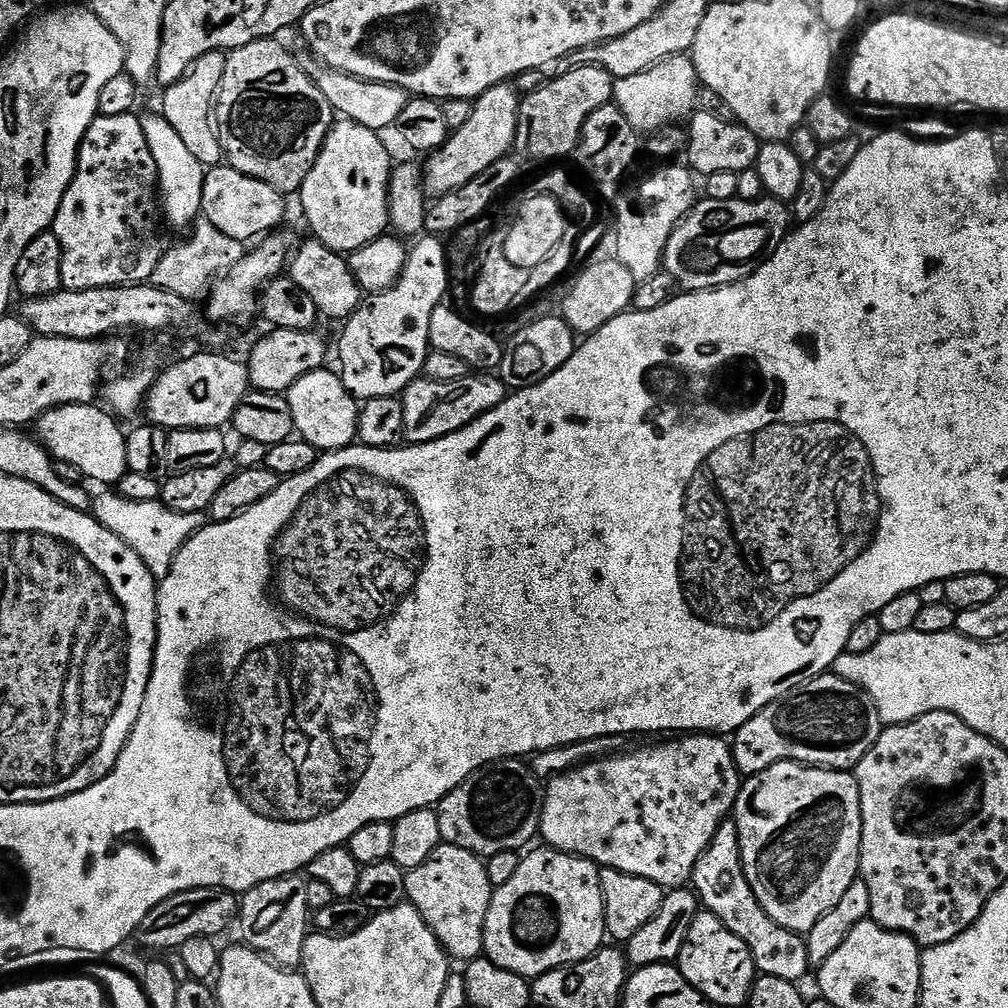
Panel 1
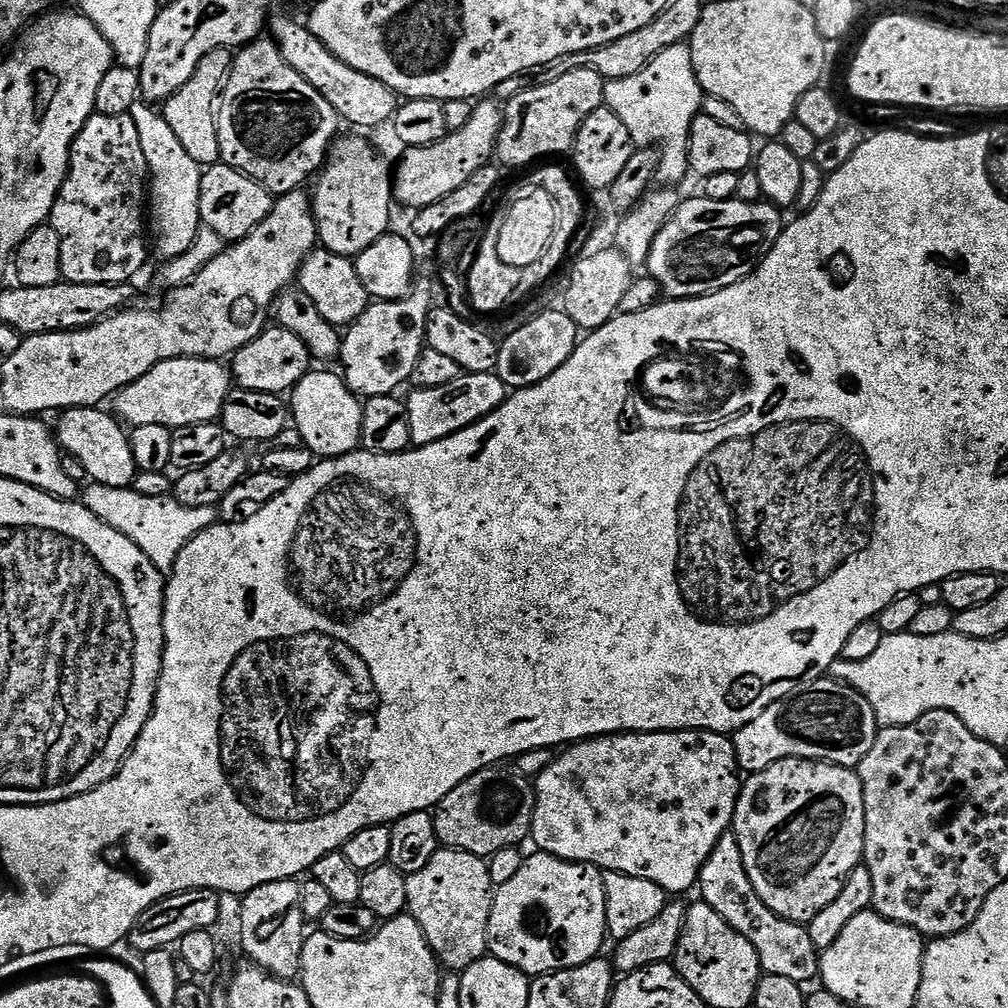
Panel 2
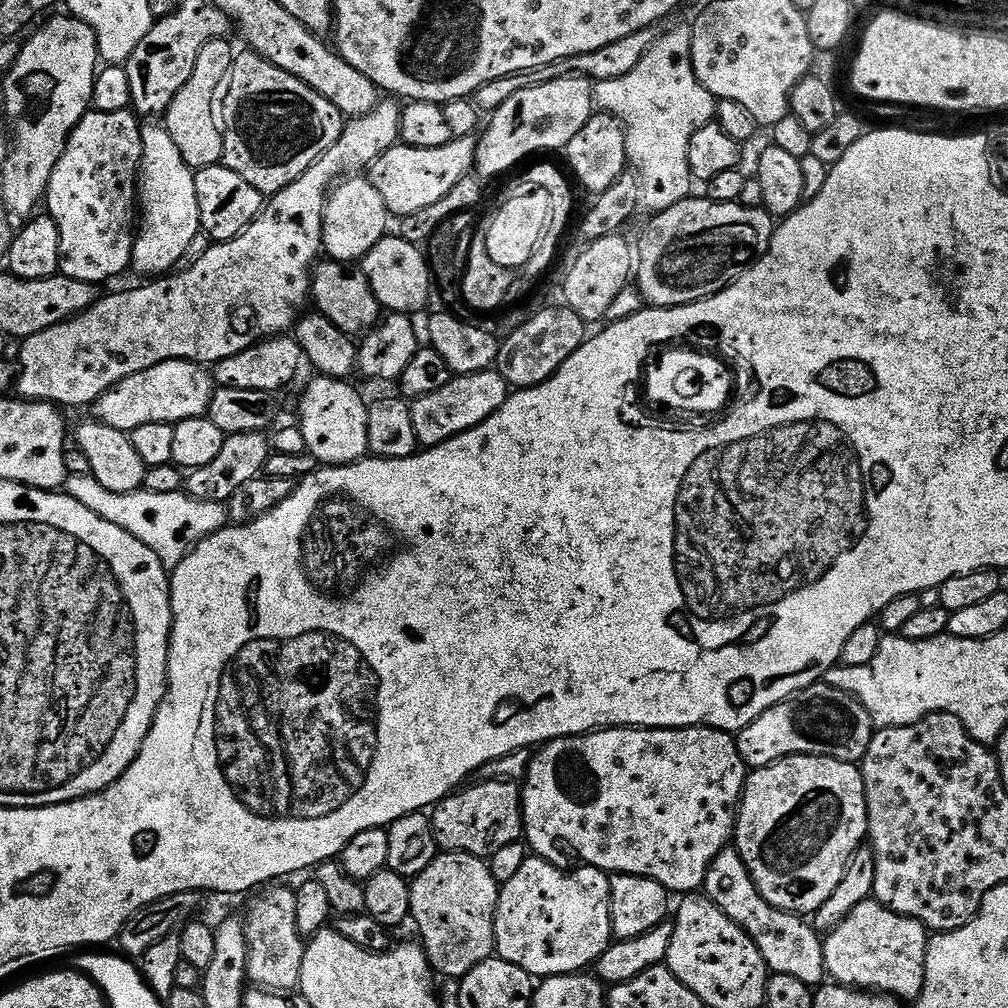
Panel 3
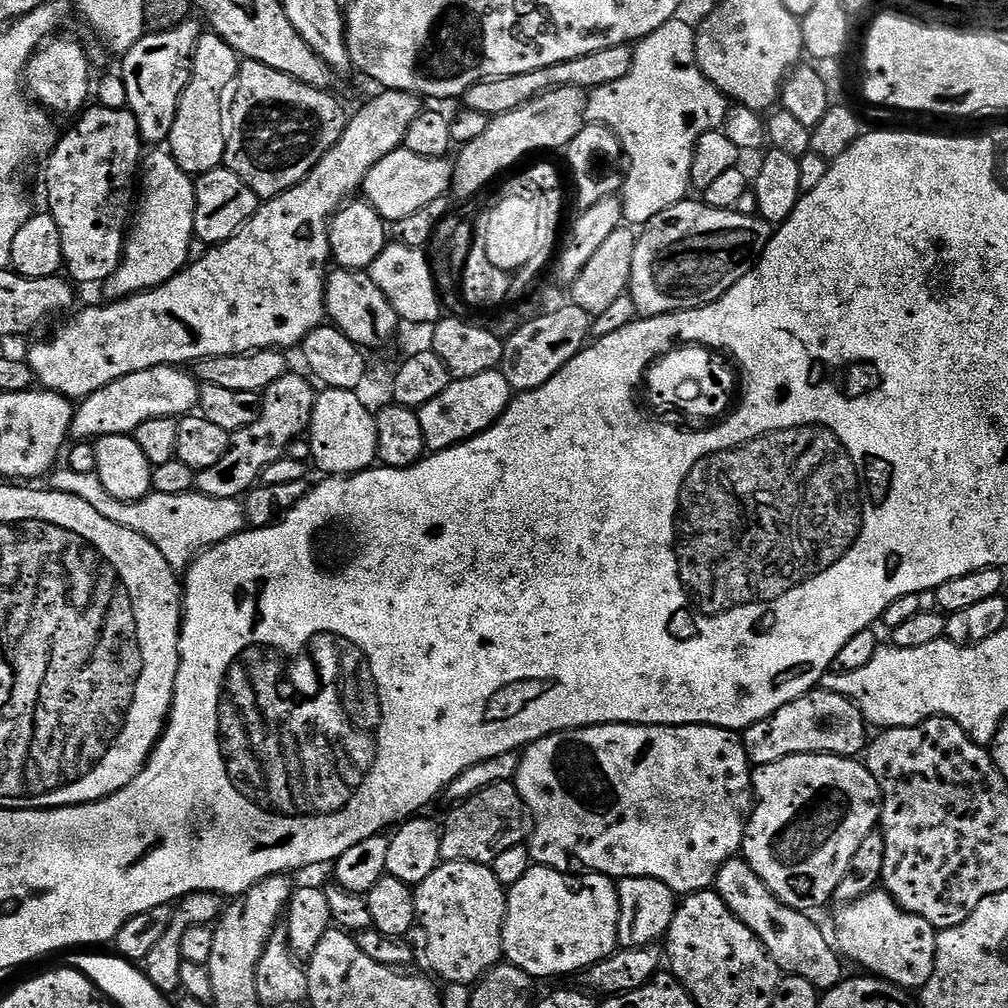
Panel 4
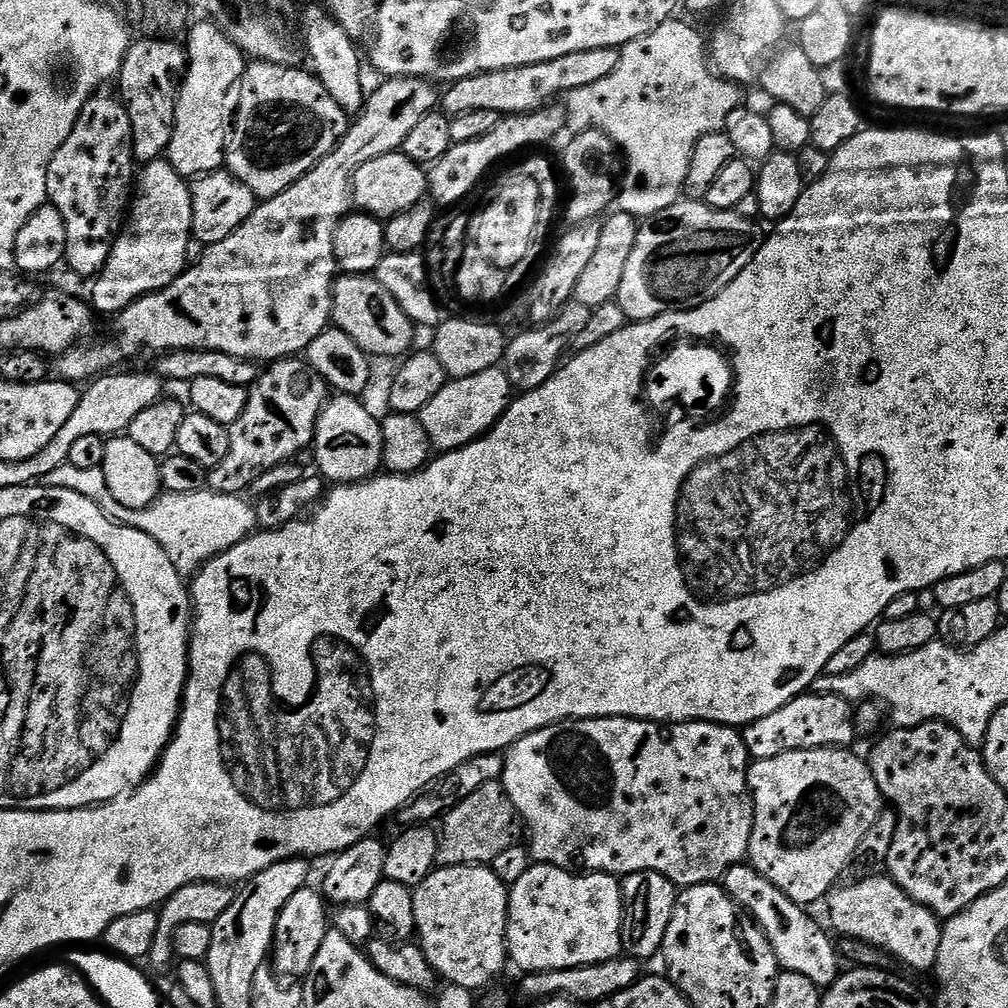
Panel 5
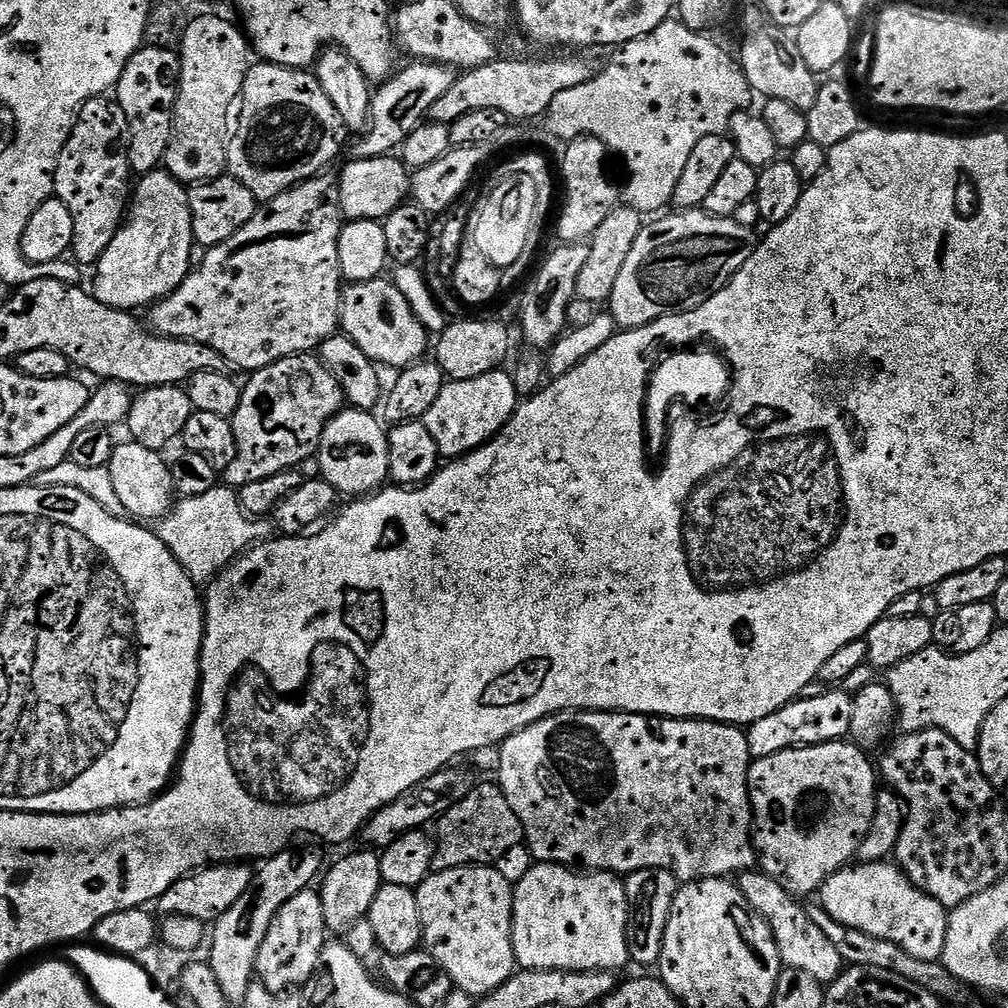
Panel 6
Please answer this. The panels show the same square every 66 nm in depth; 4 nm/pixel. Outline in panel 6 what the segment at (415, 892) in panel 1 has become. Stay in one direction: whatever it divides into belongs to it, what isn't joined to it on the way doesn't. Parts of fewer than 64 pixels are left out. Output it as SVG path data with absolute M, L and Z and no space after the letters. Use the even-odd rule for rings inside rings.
M494 866L441 867L415 889L422 910L423 947L450 974L453 985L473 998L489 996L518 971L512 941L514 885Z

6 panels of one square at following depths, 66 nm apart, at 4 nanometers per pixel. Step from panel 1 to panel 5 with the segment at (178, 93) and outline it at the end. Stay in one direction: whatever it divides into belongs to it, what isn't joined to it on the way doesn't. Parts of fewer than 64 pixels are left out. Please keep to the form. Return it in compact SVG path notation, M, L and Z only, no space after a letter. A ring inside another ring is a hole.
M211 22L193 23L186 33L186 51L188 53L188 69L184 71L184 83L180 86L180 92L176 96L176 117L174 118L174 138L170 138L170 146L166 153L168 163L174 166L174 170L178 170L178 174L185 178L195 178L197 176L207 176L210 172L219 172L225 167L226 153L228 150L228 142L230 139L230 104L228 108L228 99L233 99L234 89L239 85L240 80L244 76L244 69L246 67L246 57L244 51L230 39L227 34L222 31L216 24Z

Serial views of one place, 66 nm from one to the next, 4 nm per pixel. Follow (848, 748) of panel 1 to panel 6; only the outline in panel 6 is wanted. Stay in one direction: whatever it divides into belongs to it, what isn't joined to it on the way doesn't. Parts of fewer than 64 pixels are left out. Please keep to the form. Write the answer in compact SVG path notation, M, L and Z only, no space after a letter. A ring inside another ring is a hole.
M826 690L817 696L804 696L791 704L758 718L758 722L747 725L748 749L755 759L761 760L770 754L778 754L787 748L798 748L810 744L825 744L843 740L849 735L850 720L854 706L853 697L844 690Z

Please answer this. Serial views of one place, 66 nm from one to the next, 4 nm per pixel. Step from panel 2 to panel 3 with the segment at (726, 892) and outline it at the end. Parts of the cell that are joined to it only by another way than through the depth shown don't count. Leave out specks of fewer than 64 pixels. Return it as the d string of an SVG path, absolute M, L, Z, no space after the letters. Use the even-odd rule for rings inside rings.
M735 847L724 848L714 860L704 879L703 891L709 900L716 903L718 910L722 910L722 914L726 914L755 942L768 964L769 973L790 974L790 978L798 978L798 982L806 982L810 986L825 983L824 940L821 933L809 921L807 924L803 915L783 912L762 899Z

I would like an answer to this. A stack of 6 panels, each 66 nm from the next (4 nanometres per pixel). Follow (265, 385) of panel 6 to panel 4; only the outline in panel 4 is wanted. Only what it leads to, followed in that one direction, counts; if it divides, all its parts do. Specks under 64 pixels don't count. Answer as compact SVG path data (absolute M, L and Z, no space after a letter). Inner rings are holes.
M289 370L264 391L260 417L252 425L231 433L228 449L221 460L196 474L195 491L210 498L235 500L243 497L261 479L264 468L283 458L290 444L309 431L318 392L312 389L313 381L304 376Z

